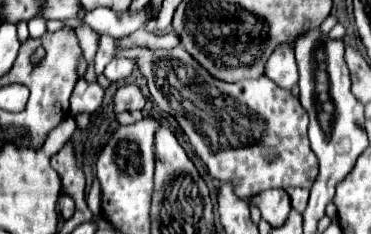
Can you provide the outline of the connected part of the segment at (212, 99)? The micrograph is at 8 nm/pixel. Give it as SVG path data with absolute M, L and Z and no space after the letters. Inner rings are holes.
M148 46L128 50L120 48L116 50L114 58L136 58L136 68L146 78L156 106L178 120L194 152L206 164L210 176L220 182L232 182L234 190L242 198L250 198L268 188L310 188L314 184L318 174L318 160L310 150L306 136L308 114L298 98L294 98L288 90L280 90L266 76L258 80L240 80L234 84L216 80L182 46L172 50L150 50Z

